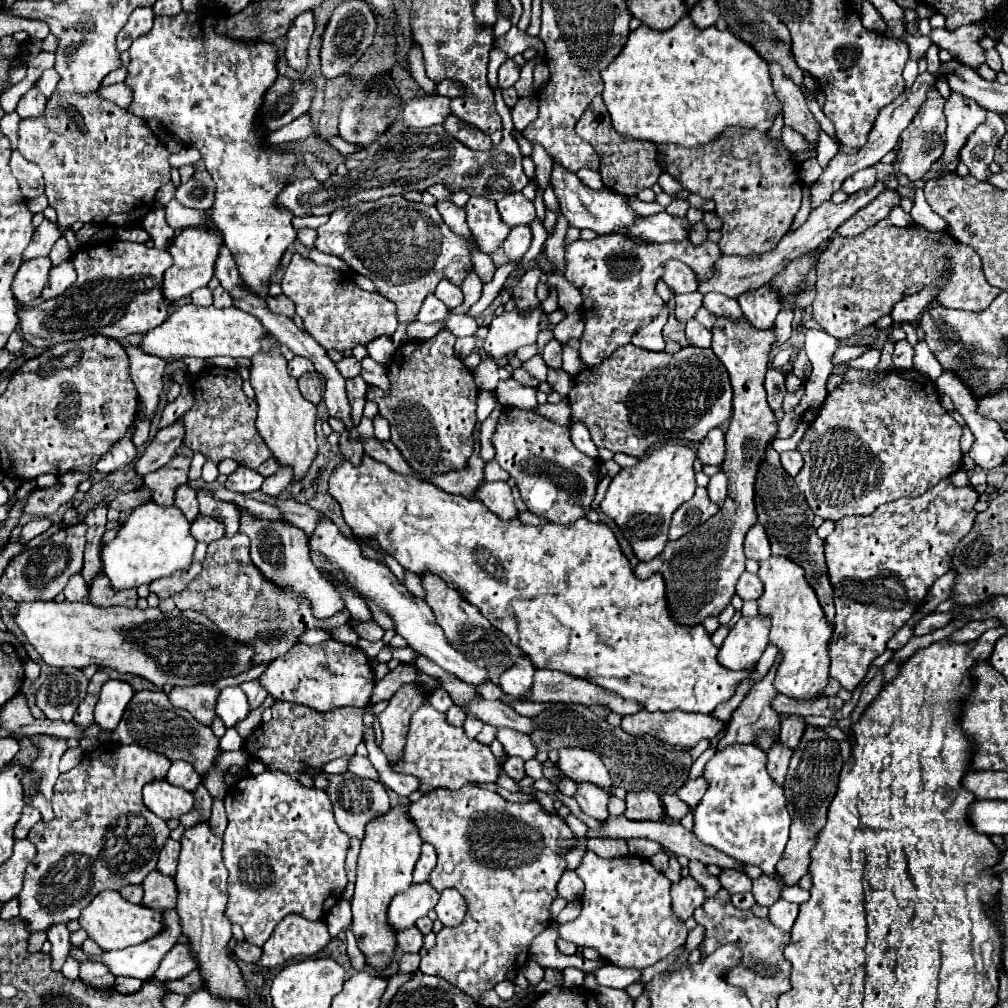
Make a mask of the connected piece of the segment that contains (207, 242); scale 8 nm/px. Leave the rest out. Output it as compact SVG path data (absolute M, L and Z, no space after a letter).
M193 227L181 229L181 235L175 237L173 245L169 247L173 265L165 271L165 279L163 279L163 295L167 297L167 301L171 301L171 303L179 301L185 295L191 295L195 289L207 287L207 283L213 277L213 265L219 255L221 243L223 243L221 235L217 235L213 231L201 231L201 229L193 229Z

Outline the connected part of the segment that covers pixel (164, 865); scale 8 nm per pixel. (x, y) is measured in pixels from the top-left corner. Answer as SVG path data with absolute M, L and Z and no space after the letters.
M169 839L159 855L159 863L157 863L157 869L165 875L175 875L177 871L177 859L179 859L179 851L181 851L181 843L179 841L173 841Z

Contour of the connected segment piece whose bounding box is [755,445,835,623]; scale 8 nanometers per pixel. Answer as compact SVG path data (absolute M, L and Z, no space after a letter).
M769 445L765 461L759 467L757 481L755 481L755 501L757 501L757 515L759 523L765 527L771 551L773 555L783 555L791 561L795 561L799 567L805 569L805 579L815 589L817 599L821 601L821 607L825 611L825 617L829 623L833 623L835 607L833 607L833 587L829 583L825 555L823 555L823 541L817 537L817 531L813 527L813 517L803 493L799 493L795 481L785 473L785 469L779 463L779 453Z

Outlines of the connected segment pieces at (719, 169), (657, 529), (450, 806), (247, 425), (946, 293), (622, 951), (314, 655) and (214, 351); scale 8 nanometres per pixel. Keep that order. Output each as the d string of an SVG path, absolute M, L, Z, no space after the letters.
M745 131L733 135L725 145L719 145L717 151L715 141L695 149L659 145L657 151L663 155L667 171L677 177L685 189L717 203L715 213L723 221L719 247L725 255L753 257L755 253L775 249L801 207L799 165L791 161L791 153L781 143L771 141L765 133Z
M665 443L645 455L635 467L625 467L611 479L601 501L601 511L617 523L639 561L651 561L665 549L671 515L697 489L693 471L695 457L695 451L681 443Z
M467 783L459 791L435 789L411 803L409 815L417 825L421 839L431 843L437 851L437 867L429 877L433 889L443 891L453 887L467 901L463 923L445 927L437 933L435 947L421 959L419 971L443 977L477 1001L483 991L493 989L509 971L521 969L529 961L531 941L553 923L549 907L557 899L557 883L567 869L565 855L577 845L575 835L563 819L555 813L547 813L537 801L509 803L475 783Z
M213 365L205 367L197 377L193 377L191 393L195 403L185 415L179 417L185 425L185 447L199 451L207 461L221 463L225 459L235 459L239 465L247 465L251 469L257 469L271 457L271 451L255 429L257 403L243 393L243 379L237 371Z
M889 219L877 221L867 231L863 231L859 237L839 237L833 235L829 247L823 251L819 265L817 265L817 297L813 301L813 319L825 327L825 331L833 337L849 337L857 333L863 327L873 325L877 319L891 313L893 306L901 301L903 291L911 285L929 287L937 283L945 269L951 269L951 279L943 287L943 291L937 295L939 305L949 309L967 309L967 311L983 311L989 307L989 303L999 295L999 289L991 287L985 281L985 275L981 271L979 255L963 243L955 243L947 231L927 231L921 225L909 225L909 227L895 227Z
M587 851L577 875L585 883L583 911L575 921L559 925L559 937L579 947L593 947L611 965L633 969L645 969L685 943L689 931L673 915L671 881L649 859L635 855L601 859Z
M327 639L317 645L299 643L283 657L275 659L261 675L261 685L279 701L307 705L315 711L329 711L335 707L365 707L369 703L375 679L367 655L353 645Z
M187 303L173 311L159 327L153 331L147 331L141 341L141 349L145 353L157 355L165 361L177 361L183 357L199 357L209 359L215 355L229 355L229 357L247 357L251 359L255 353L269 353L271 347L281 347L281 355L291 361L295 355L287 345L281 345L263 329L261 321L241 309L229 307L229 309L215 309L215 307L197 307L193 303Z

